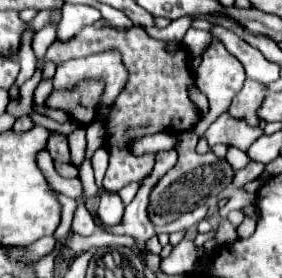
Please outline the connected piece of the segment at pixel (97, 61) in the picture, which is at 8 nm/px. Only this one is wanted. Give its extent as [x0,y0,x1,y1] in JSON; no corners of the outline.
[53,50,127,110]

